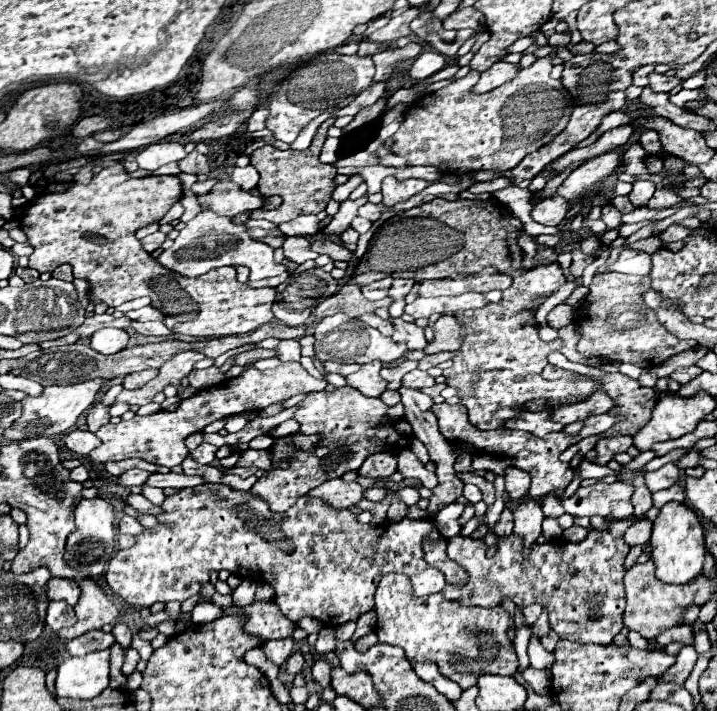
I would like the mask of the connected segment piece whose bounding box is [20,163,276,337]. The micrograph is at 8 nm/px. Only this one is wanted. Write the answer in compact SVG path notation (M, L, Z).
M120 163L104 167L88 185L72 183L62 193L46 193L34 199L20 217L20 227L34 247L30 267L40 273L52 273L64 263L72 265L74 277L82 277L92 285L92 301L104 301L108 307L118 307L128 299L148 295L152 297L152 307L166 315L164 325L180 335L242 335L272 321L276 289L254 289L246 283L238 283L236 267L212 269L196 279L178 275L176 281L176 275L160 267L150 253L144 255L140 241L134 237L136 227L158 223L180 197L182 185L178 177L148 175L132 179Z

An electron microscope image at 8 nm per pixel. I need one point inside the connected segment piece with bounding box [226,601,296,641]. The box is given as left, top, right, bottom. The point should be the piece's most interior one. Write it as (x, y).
(266, 620)

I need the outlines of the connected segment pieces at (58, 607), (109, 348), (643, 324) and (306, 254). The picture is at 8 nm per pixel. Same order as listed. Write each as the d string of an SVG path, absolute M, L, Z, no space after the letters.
M50 601L48 615L46 615L46 627L50 631L60 631L62 627L72 627L76 623L74 607L60 601Z
M100 329L90 337L92 349L104 355L122 351L128 345L128 333L124 329Z
M602 273L590 283L590 293L578 309L578 325L582 339L578 341L578 353L582 357L606 357L612 363L634 363L642 369L664 363L676 353L696 347L696 341L680 341L660 325L656 313L642 301L644 289L650 287L650 279L624 273Z
M286 237L282 243L284 255L294 263L304 263L306 259L316 259L318 253L310 249L310 241L306 237Z

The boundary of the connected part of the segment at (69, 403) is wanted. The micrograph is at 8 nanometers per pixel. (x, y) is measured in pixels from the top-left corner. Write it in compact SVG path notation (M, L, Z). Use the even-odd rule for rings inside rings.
M90 379L90 381L78 383L78 385L68 385L68 387L50 385L50 387L44 387L44 393L40 397L24 397L22 399L22 407L24 407L22 419L20 419L20 423L16 423L16 427L10 427L4 433L4 439L22 441L22 439L28 439L32 433L38 433L44 437L66 433L70 427L74 427L78 415L94 403L96 393L100 391L100 387L104 383L106 383L106 379Z

